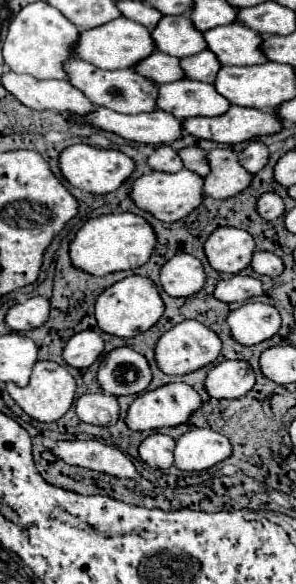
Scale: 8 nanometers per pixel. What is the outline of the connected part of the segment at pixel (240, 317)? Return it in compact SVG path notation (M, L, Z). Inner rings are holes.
M248 302L230 312L228 318L234 340L244 346L254 346L272 338L280 330L280 324L280 312L274 306L260 302Z

